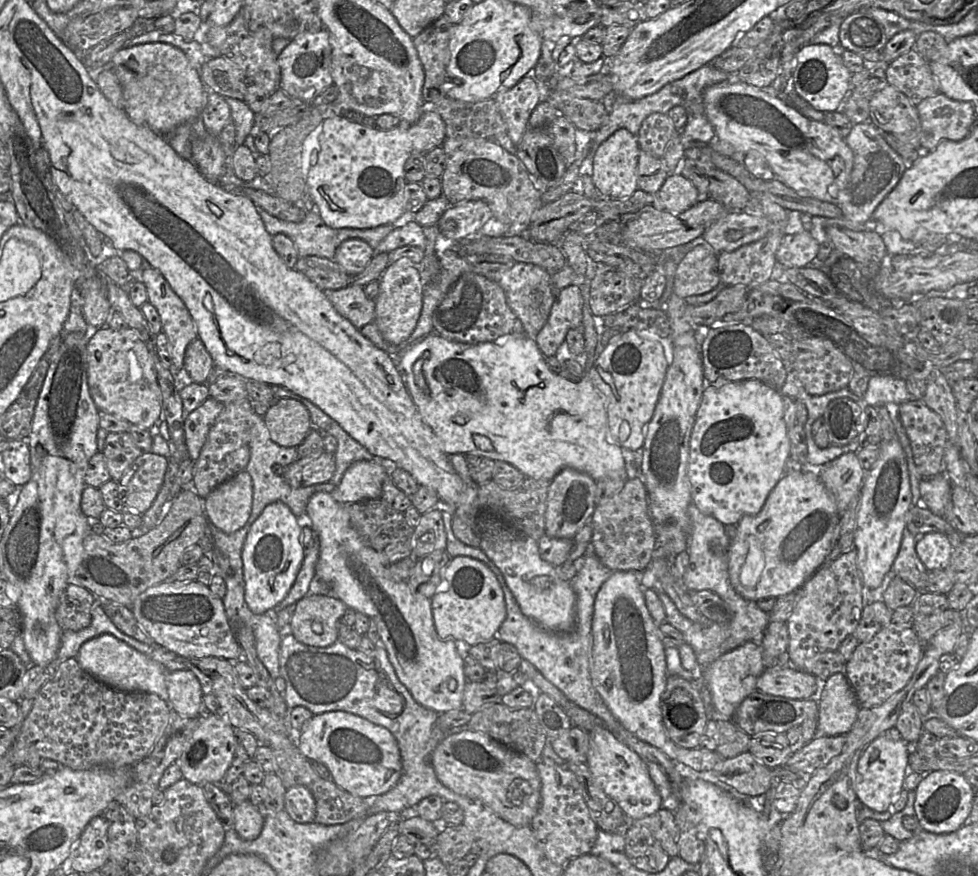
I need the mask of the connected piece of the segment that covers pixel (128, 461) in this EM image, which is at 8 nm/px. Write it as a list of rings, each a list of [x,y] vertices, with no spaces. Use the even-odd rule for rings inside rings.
[[[109,432],[105,439],[103,454],[110,478],[118,482],[142,453],[143,451],[135,445],[129,432]]]

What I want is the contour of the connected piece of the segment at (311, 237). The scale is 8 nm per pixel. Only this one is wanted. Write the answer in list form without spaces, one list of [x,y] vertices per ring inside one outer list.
[[[259,209],[259,215],[264,223],[265,229],[273,237],[282,233],[291,238],[297,249],[299,257],[319,256],[334,259],[338,246],[345,240],[350,238],[359,238],[366,241],[372,248],[376,250],[379,243],[392,231],[395,227],[392,224],[380,225],[374,228],[358,229],[358,228],[331,228],[325,224],[319,213],[312,211],[306,212],[306,217],[302,222],[289,222],[281,220],[263,209]]]

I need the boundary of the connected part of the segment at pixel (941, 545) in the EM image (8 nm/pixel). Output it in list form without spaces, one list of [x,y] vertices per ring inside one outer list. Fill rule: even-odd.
[[[930,532],[916,537],[916,553],[928,571],[949,566],[954,547],[946,534]]]

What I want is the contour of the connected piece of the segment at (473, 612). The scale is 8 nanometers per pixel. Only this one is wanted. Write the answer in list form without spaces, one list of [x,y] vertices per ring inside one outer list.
[[[467,556],[454,557],[442,571],[443,587],[431,598],[437,635],[442,640],[463,641],[469,646],[496,638],[506,618],[503,589],[491,569]]]

